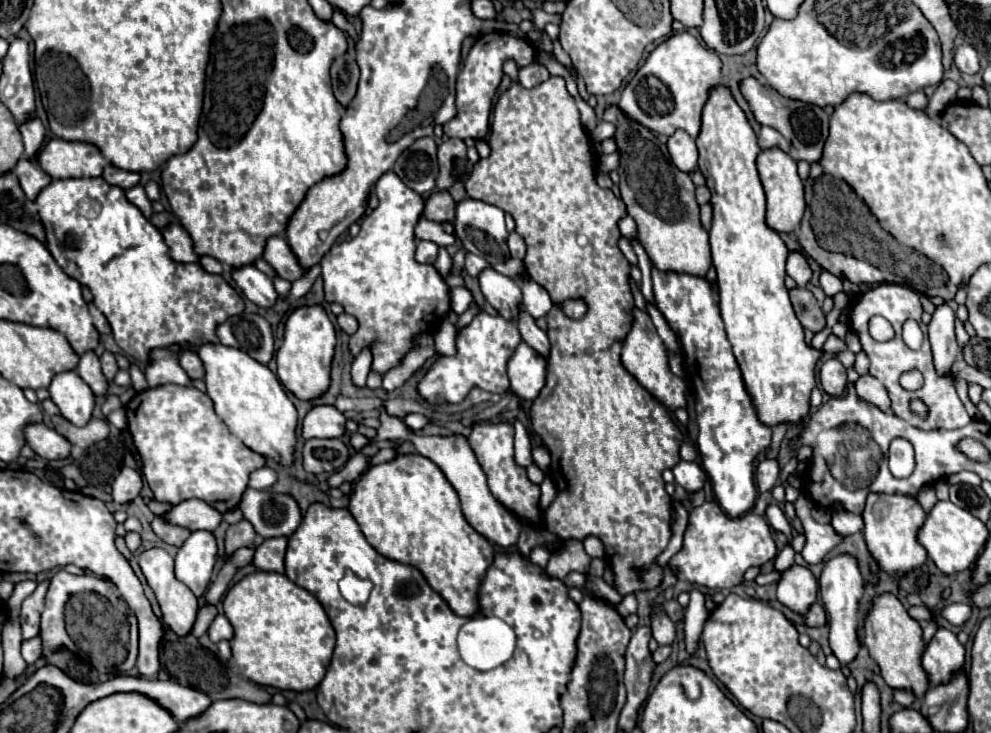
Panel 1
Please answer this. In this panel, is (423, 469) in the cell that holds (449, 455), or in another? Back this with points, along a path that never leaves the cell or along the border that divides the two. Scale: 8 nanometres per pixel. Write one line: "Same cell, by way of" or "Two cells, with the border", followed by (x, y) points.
Two cells, with the border (417, 453), (432, 460), (444, 472), (444, 476), (446, 476), (448, 482), (452, 484), (454, 490), (458, 493), (464, 518), (466, 518), (476, 532)

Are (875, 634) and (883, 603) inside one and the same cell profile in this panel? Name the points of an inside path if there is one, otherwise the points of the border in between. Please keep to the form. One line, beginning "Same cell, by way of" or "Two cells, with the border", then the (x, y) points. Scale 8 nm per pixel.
Same cell, by way of (880, 618)

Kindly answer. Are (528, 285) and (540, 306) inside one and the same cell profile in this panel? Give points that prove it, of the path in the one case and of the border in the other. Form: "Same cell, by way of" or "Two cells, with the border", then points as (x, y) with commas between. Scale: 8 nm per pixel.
Same cell, by way of (536, 296)

